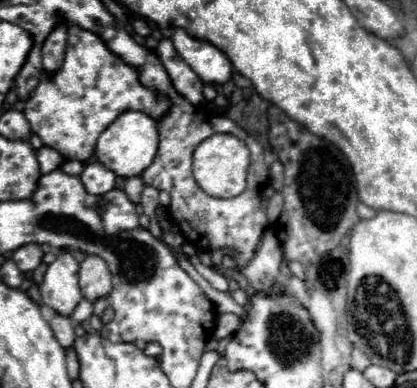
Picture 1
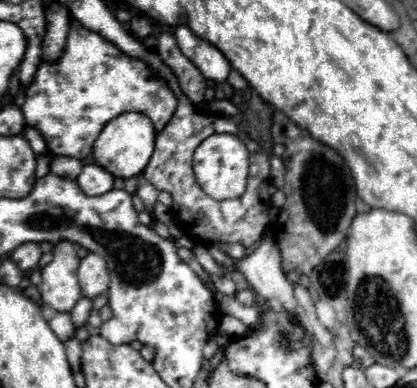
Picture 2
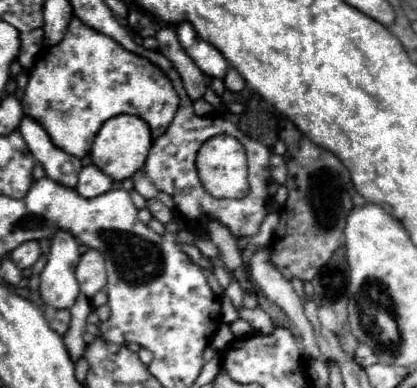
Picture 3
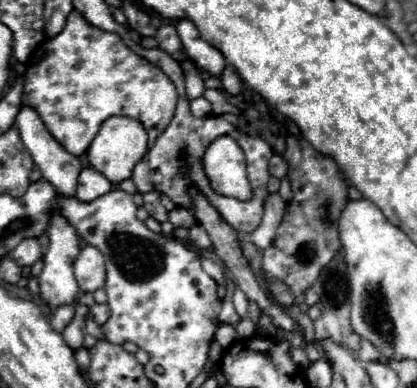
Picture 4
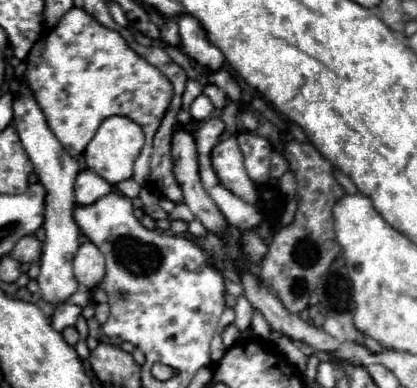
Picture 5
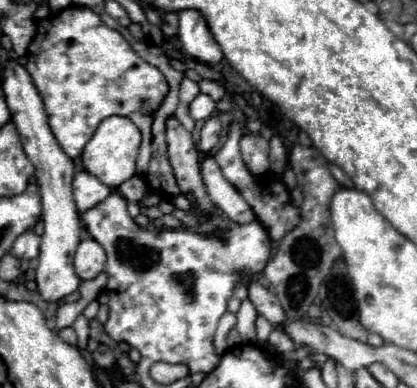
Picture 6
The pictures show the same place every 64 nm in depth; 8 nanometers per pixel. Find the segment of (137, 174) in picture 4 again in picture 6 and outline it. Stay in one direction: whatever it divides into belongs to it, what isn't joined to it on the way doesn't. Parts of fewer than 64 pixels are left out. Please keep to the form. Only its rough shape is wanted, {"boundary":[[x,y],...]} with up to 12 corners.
{"boundary":[[84,6],[44,18],[26,70],[76,158],[108,116],[150,162],[164,74]]}

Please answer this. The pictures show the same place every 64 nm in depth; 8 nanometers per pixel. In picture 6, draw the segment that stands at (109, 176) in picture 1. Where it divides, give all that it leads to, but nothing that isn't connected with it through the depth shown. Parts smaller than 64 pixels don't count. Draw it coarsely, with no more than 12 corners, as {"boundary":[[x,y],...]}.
{"boundary":[[82,170],[74,176],[78,212],[94,208],[110,188]]}

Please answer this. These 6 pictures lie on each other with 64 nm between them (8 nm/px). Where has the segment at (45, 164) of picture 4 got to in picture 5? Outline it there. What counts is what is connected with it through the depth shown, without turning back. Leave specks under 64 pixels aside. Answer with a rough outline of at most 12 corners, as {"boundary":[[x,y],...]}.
{"boundary":[[14,80],[14,128],[48,192],[38,274],[46,302],[78,290],[78,162]]}

